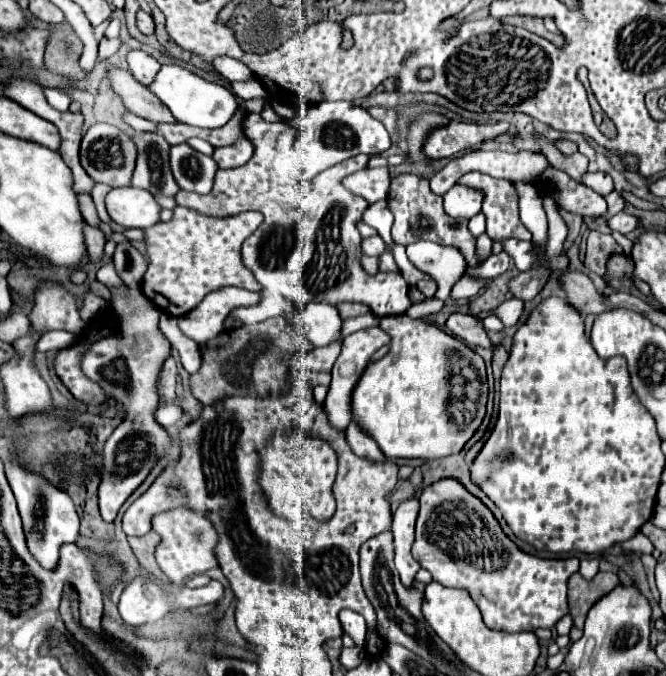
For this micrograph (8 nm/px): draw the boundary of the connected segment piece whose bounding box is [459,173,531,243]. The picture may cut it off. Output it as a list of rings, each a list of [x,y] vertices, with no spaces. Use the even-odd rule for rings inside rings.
[[[467,173],[459,179],[459,183],[477,187],[485,193],[485,199],[491,199],[483,203],[483,213],[487,217],[487,233],[493,241],[501,243],[503,239],[511,237],[521,241],[531,241],[529,229],[519,219],[517,193],[513,183],[509,183],[507,179],[493,179],[483,173]],[[487,203],[495,207],[487,207]],[[509,229],[515,229],[515,233]]]

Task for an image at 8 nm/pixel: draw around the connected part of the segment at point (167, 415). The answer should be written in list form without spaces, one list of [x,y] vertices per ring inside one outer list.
[[[167,401],[165,405],[161,405],[157,411],[155,411],[155,421],[161,425],[161,427],[169,427],[169,425],[177,425],[183,417],[183,411],[179,409],[179,405],[175,405],[173,401]]]

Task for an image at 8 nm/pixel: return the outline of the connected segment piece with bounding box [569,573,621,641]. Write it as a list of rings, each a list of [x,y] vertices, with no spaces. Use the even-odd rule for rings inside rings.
[[[575,573],[569,579],[569,609],[571,617],[575,621],[569,637],[571,641],[581,639],[583,635],[583,623],[587,617],[587,611],[609,591],[613,591],[617,585],[621,585],[617,573],[597,573],[591,581],[583,579],[579,573]]]

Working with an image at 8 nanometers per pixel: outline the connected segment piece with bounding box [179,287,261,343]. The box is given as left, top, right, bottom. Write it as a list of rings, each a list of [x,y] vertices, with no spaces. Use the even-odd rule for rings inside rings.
[[[225,287],[209,293],[195,311],[179,317],[181,331],[195,343],[205,343],[223,331],[225,317],[237,307],[251,307],[261,301],[261,293],[239,287]]]

